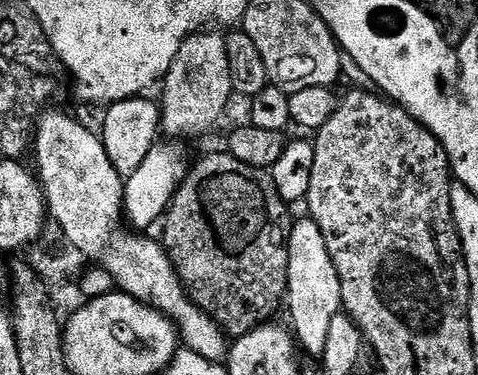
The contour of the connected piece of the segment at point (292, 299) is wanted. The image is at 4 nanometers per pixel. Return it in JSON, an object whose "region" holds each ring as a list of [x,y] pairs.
{"region":[[[309,219],[295,220],[290,231],[286,295],[288,309],[290,305],[289,324],[301,352],[303,349],[308,356],[320,359],[328,343],[328,329],[332,319],[337,317],[342,309],[342,296],[340,279],[336,275],[332,257],[328,255],[322,232],[317,223]]]}

